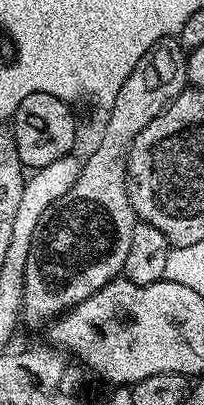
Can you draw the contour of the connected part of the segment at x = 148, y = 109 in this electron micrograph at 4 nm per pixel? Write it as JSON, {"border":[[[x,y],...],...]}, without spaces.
{"border":[[[173,37],[157,42],[132,68],[124,88],[109,107],[106,127],[98,147],[82,162],[82,171],[60,200],[44,212],[28,252],[28,264],[23,272],[22,318],[30,322],[49,323],[59,314],[88,300],[104,284],[114,281],[125,271],[128,247],[136,215],[126,190],[128,155],[134,138],[166,110],[176,95],[187,89],[187,51]]]}

